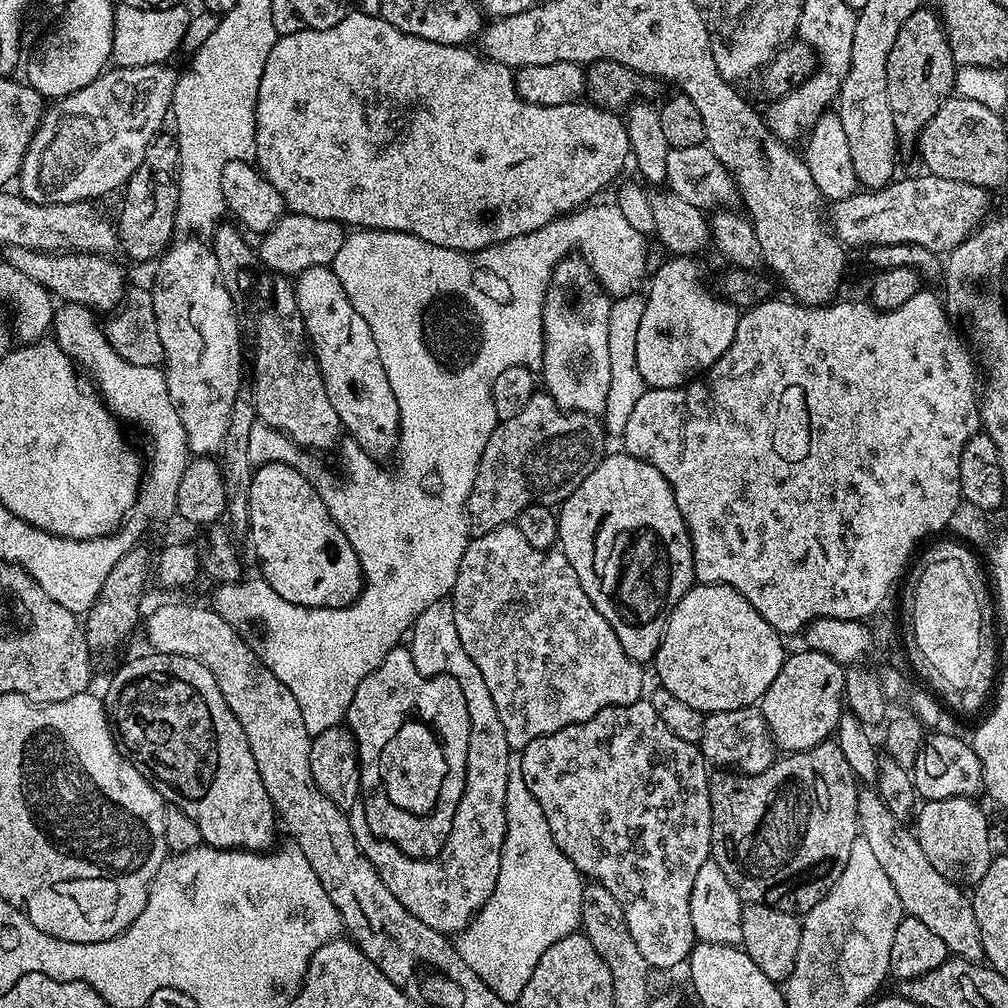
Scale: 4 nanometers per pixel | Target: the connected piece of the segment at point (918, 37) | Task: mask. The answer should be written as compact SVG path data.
M928 6L914 10L914 14L910 14L906 22L902 22L898 30L898 38L894 38L894 46L890 49L890 58L886 58L886 94L890 98L890 110L894 114L896 139L901 145L915 145L926 122L930 122L930 118L934 118L934 114L938 114L941 106L953 95L957 67L940 16Z

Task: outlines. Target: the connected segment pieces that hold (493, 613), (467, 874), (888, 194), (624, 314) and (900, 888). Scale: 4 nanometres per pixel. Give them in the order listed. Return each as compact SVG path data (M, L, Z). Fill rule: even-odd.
M515 523L503 524L497 528L490 528L473 535L466 546L466 554L462 554L462 562L458 570L458 578L450 593L450 607L454 610L454 626L458 626L458 638L462 638L462 646L466 646L466 654L478 666L482 678L486 682L486 690L490 690L490 698L494 698L494 706L498 710L498 716L502 718L502 726L506 730L506 742L509 749L523 750L527 744L534 742L534 738L545 736L551 732L562 730L571 724L586 722L598 714L598 710L609 708L610 706L626 706L633 704L634 701L641 699L644 692L644 672L639 663L631 660L622 650L622 642L618 642L618 634L598 614L594 602L582 590L578 582L578 574L574 574L574 566L570 566L568 559L564 557L563 552L559 550L544 551L535 549L534 546L527 544Z
M502 794L502 810L498 798L498 804L482 804L474 806L472 812L466 812L466 822L454 822L444 849L437 856L426 860L407 856L388 840L378 838L366 824L363 803L357 802L351 808L350 819L356 845L378 870L382 882L390 886L390 894L394 894L394 898L398 898L398 902L402 902L402 906L406 906L406 910L410 910L410 914L418 918L418 922L426 922L430 930L445 934L463 933L496 889L508 825L506 794Z
M931 174L908 176L905 180L893 179L891 184L875 190L857 190L850 198L831 201L826 220L837 240L849 249L867 249L874 244L913 244L937 254L951 252L973 230L984 223L988 212L989 189L970 186L970 182L958 182L954 178L938 178Z
M639 291L629 296L617 296L608 305L608 329L606 339L610 345L610 394L606 394L606 410L602 413L604 431L609 437L623 437L626 418L634 411L638 398L646 391L642 374L638 374L638 326L642 326L645 297Z
M872 790L861 791L857 795L856 818L859 835L864 836L866 842L870 842L882 870L886 870L886 878L890 878L890 886L894 886L894 890L902 902L905 913L918 918L918 922L923 922L930 930L934 930L934 934L938 934L938 938L942 938L942 942L946 942L952 956L963 956L966 960L979 961L983 957L984 947L980 944L978 918L974 918L972 901L966 892L956 885L959 883L953 882L938 870L934 870L934 866L930 866L930 860L926 858L926 854L922 854L922 846L918 846L915 831L911 827L905 826L898 818L894 818L894 814L890 812L884 799Z

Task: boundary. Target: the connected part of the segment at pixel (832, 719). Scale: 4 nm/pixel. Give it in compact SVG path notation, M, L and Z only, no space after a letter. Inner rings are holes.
M803 651L793 656L791 653L785 659L782 670L778 670L778 678L770 682L770 690L766 690L758 704L775 743L785 753L806 751L815 744L827 741L837 731L846 704L845 665L825 653Z

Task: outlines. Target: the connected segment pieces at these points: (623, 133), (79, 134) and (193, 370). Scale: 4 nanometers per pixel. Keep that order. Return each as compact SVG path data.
M355 12L346 18L342 18L342 22L338 22L338 26L330 26L326 30L302 30L301 32L286 34L285 36L277 35L276 41L274 42L274 50L270 50L270 58L266 58L266 70L262 70L262 82L258 82L255 167L267 178L270 186L274 186L274 190L278 190L278 194L282 194L285 209L287 209L289 213L309 216L310 218L322 218L323 220L335 220L336 223L341 226L351 226L356 230L377 228L383 232L405 232L411 236L422 238L434 246L442 246L450 250L458 250L459 252L479 252L481 248L489 248L491 244L500 244L504 240L518 238L522 234L530 234L534 230L546 226L550 221L557 220L559 216L566 216L583 209L585 205L591 201L588 199L590 199L595 192L602 191L603 188L623 170L624 163L626 163L627 160L629 163L630 147L628 145L627 123L625 123L621 117L619 120L619 118L616 117L619 115L617 115L615 111L597 108L596 105L591 102L577 102L574 104L563 104L562 106L538 106L537 104L526 102L516 92L513 69L508 68L504 64L499 64L498 62L487 59L475 51L472 53L470 49L471 47L461 46L459 44L426 42L426 38L411 36L402 30L398 30L394 26L390 26L390 22L386 22L384 17L379 14L371 16L370 14L362 14L361 12Z
M161 64L130 66L129 68L121 68L117 66L109 67L103 71L100 76L94 78L85 88L78 89L77 92L70 93L57 99L44 113L44 119L40 121L40 125L36 128L34 138L30 142L30 146L24 155L24 161L20 167L20 175L18 177L19 195L25 200L34 202L35 204L73 204L79 200L85 202L95 201L95 196L104 196L107 192L123 189L128 183L128 179L134 174L134 170L138 170L138 166L142 162L142 158L146 154L146 150L152 145L152 141L161 135L160 128L169 119L172 110L172 95L174 94L174 86L176 85L177 73L171 72L168 66Z
M177 239L164 255L159 257L155 265L156 285L151 285L150 291L154 302L154 318L158 322L158 338L162 338L163 367L168 377L168 389L178 410L178 418L182 418L182 426L186 430L188 452L196 458L208 458L223 449L234 402L242 394L240 320L236 317L237 301L230 298L230 293L222 282L218 260L211 247L200 241L203 239L192 239L196 240Z

